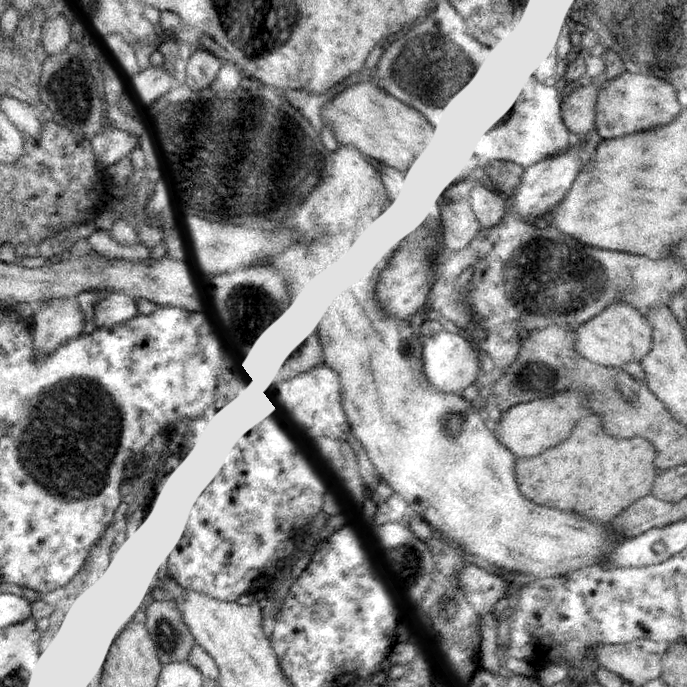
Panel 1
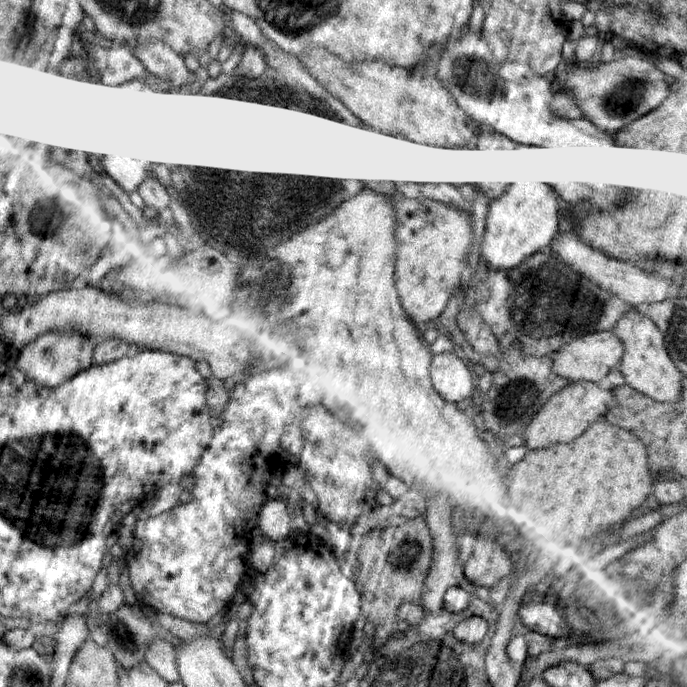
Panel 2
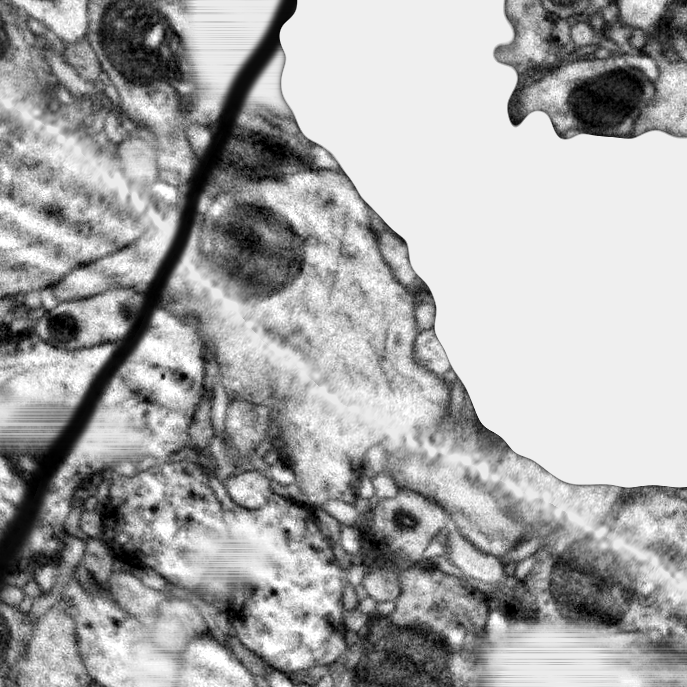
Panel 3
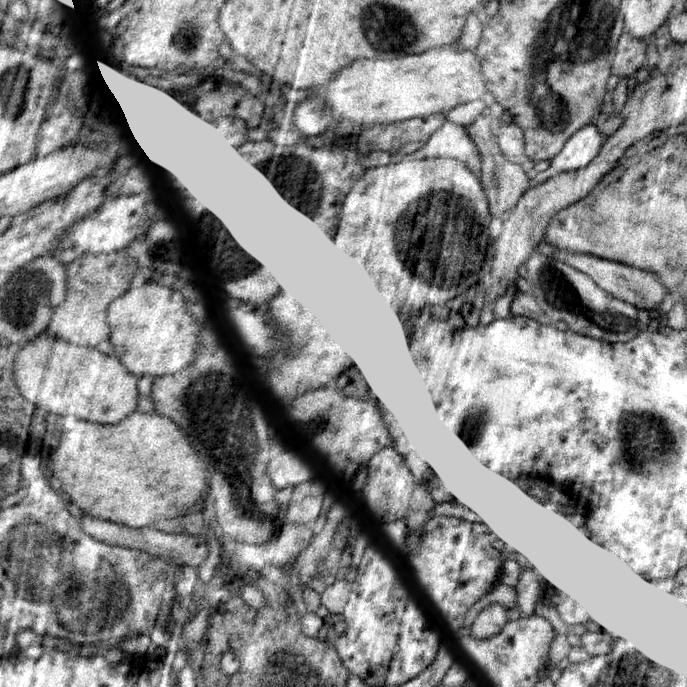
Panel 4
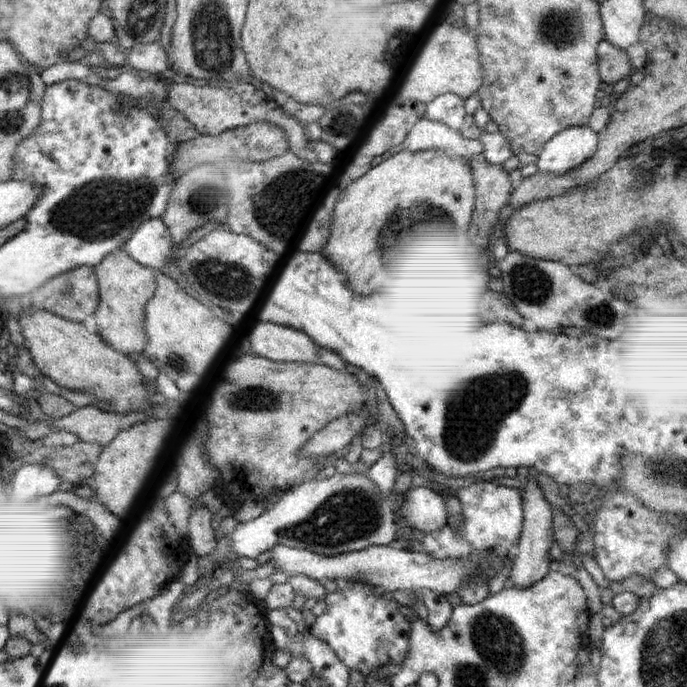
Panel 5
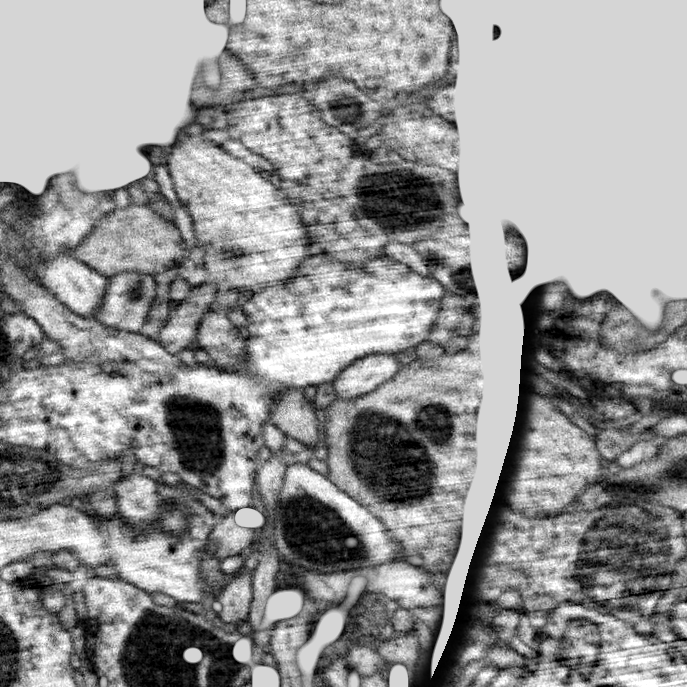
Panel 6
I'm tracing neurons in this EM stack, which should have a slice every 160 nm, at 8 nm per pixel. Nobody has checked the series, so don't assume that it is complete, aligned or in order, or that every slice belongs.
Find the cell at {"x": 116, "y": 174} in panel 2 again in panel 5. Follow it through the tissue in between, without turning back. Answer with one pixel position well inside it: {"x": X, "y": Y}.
{"x": 566, "y": 152}

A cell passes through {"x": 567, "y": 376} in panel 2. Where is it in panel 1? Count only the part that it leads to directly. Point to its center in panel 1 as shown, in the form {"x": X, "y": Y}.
{"x": 620, "y": 335}

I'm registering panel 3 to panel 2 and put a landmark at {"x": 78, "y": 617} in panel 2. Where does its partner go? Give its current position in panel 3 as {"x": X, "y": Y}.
{"x": 45, "y": 571}

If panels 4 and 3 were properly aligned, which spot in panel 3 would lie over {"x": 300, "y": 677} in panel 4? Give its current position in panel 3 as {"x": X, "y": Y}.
{"x": 381, "y": 668}

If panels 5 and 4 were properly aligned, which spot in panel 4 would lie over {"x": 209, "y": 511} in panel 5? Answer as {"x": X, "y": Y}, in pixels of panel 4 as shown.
{"x": 253, "y": 520}

